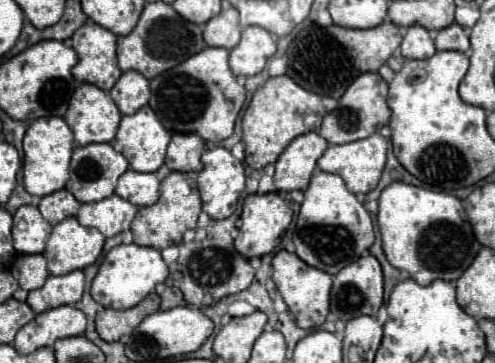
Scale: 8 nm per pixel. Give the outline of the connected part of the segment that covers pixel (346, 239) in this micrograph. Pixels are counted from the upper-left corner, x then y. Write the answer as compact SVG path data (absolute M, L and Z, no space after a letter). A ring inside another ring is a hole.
M319 169L305 189L305 201L301 203L301 211L297 217L297 227L293 233L297 255L307 265L335 275L339 273L339 269L351 265L351 261L357 261L363 251L373 245L373 241L375 231L369 211L345 187L345 181L339 175Z

